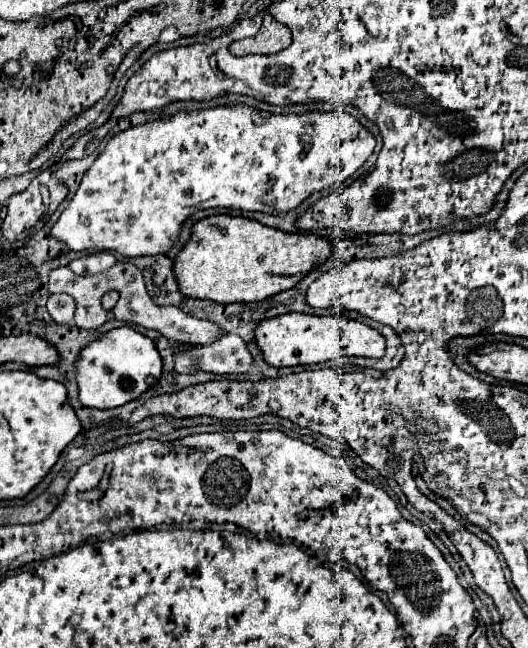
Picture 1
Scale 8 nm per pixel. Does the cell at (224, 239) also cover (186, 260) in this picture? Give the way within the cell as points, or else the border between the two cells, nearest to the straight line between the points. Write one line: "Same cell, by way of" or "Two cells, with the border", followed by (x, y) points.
Same cell, by way of (189, 263)

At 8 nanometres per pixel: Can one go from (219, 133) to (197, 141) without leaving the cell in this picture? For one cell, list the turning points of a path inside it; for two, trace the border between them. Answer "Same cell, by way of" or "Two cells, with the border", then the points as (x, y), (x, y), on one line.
Same cell, by way of (205, 134)

